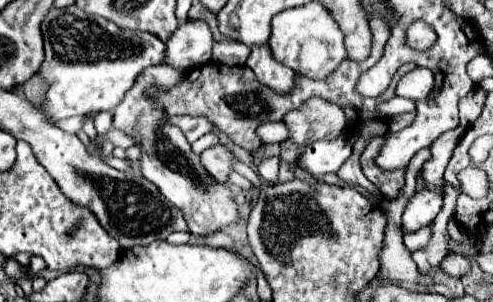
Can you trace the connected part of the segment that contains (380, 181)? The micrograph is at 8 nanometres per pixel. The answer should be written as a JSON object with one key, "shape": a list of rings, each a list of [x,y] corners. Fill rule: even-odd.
{"shape":[[[376,135],[376,137],[370,139],[370,143],[366,145],[366,149],[362,153],[361,167],[364,169],[364,175],[384,193],[386,199],[394,199],[404,185],[406,169],[402,169],[402,171],[382,171],[382,167],[374,165],[374,155],[382,147],[382,143],[384,143],[384,135]]]}

